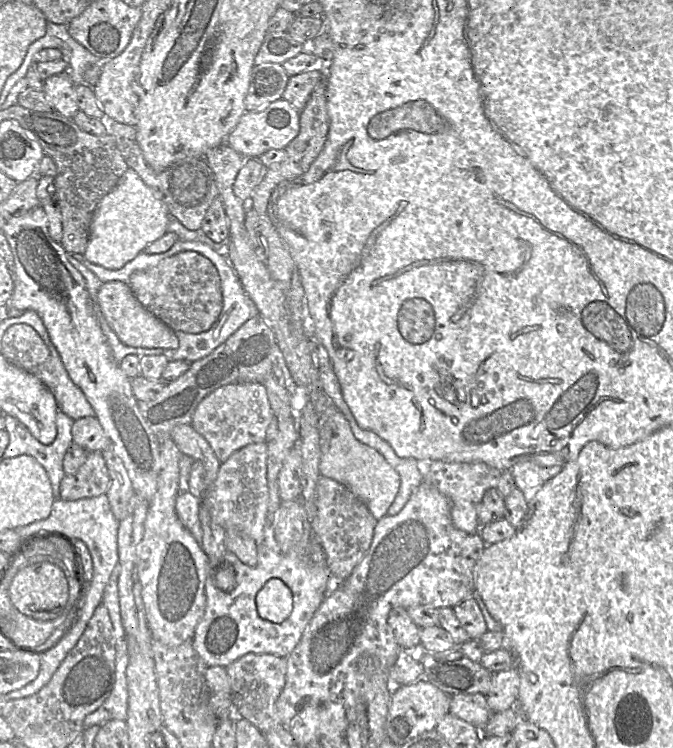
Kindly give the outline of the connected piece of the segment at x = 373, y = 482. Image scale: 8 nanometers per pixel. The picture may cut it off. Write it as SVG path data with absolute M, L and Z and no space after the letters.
M329 405L319 420L320 475L334 479L348 487L362 500L371 514L381 519L387 514L400 486L396 470L375 449L357 440L344 417L334 405Z

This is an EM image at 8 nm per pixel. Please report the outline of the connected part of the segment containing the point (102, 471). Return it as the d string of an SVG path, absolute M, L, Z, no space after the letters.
M88 452L84 464L73 475L65 475L60 484L60 499L76 501L106 494L110 477L101 452Z

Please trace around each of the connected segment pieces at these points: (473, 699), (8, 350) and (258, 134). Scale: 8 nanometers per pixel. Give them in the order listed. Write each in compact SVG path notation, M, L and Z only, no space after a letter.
M481 693L451 696L449 713L482 729L494 714Z
M25 323L10 326L2 337L1 353L10 363L33 374L52 389L53 359L33 327Z
M281 98L255 111L245 112L237 125L230 132L226 143L245 158L259 158L268 150L285 149L298 135L300 130L300 113Z

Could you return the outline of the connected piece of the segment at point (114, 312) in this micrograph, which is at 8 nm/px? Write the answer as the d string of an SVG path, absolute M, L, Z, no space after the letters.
M122 281L104 282L97 295L98 305L110 327L120 341L130 347L177 349L176 333L154 316L137 300L128 283Z

